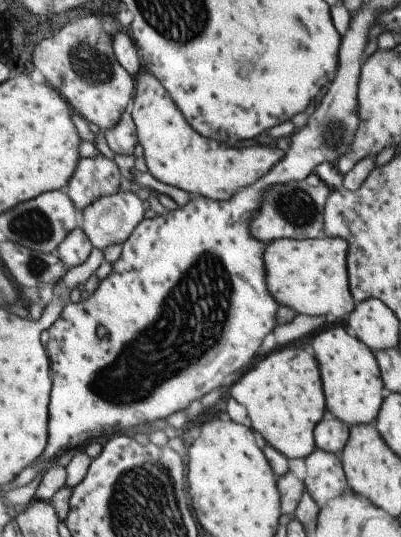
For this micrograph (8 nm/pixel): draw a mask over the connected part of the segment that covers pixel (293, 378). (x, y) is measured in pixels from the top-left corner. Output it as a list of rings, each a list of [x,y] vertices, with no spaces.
[[[286,348],[282,352],[272,354],[270,358],[258,360],[258,368],[244,376],[240,384],[236,382],[230,387],[229,394],[240,404],[246,406],[252,421],[252,429],[260,434],[260,439],[272,445],[288,458],[307,459],[317,448],[315,428],[324,418],[327,410],[327,396],[323,387],[323,376],[319,363],[313,352],[300,348]]]

